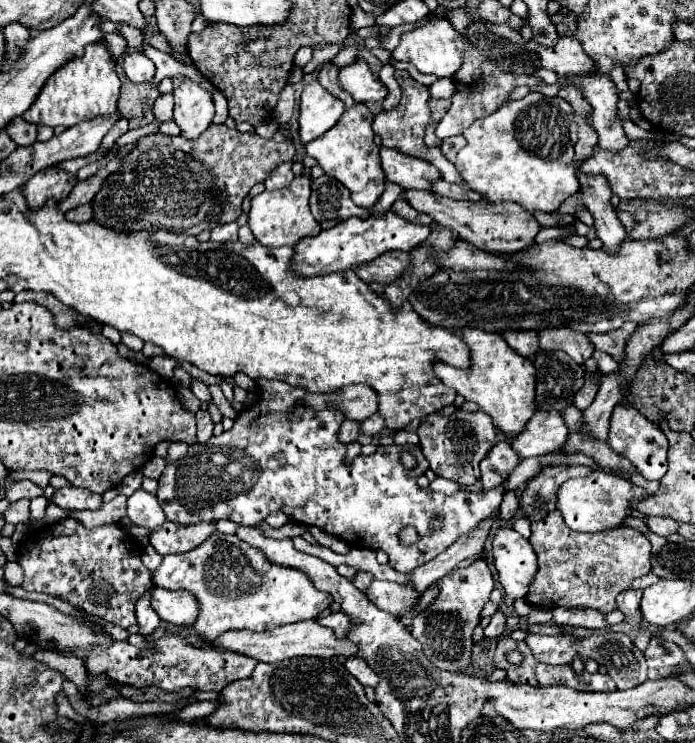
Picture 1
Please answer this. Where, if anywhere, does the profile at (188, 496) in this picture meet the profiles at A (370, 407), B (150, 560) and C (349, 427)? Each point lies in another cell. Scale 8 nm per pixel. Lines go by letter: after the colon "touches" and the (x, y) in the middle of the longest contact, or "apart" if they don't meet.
A: touches (323, 406)
B: apart
C: touches (338, 431)

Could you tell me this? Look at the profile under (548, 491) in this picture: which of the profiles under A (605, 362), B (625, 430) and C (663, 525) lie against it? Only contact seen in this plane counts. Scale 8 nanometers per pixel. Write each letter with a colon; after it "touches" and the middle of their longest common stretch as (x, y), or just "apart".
A: apart
B: apart
C: apart

